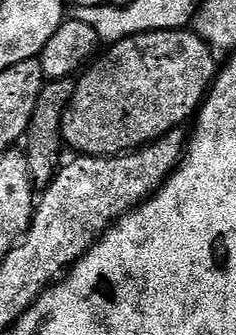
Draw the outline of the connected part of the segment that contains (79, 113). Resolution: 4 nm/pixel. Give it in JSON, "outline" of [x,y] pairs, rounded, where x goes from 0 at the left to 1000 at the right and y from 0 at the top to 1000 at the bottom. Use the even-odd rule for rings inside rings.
{"outline":[[[801,84],[576,101],[517,125],[475,128],[449,149],[322,236],[326,260],[267,346],[258,385],[271,433],[326,448],[309,454],[331,463],[381,472],[542,460],[551,448],[585,448],[593,436],[780,379],[780,364],[797,352],[805,361],[852,325],[928,206],[924,176],[886,134]]]}

